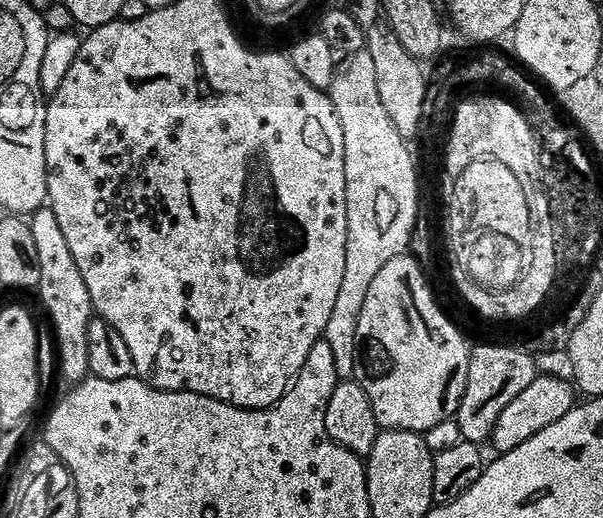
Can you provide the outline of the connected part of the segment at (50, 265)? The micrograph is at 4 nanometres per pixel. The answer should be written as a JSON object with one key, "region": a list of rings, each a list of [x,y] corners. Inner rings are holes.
{"region":[[[41,209],[31,216],[34,242],[38,244],[38,261],[42,265],[42,281],[38,288],[40,299],[52,310],[52,319],[56,322],[56,335],[60,342],[58,359],[68,359],[68,371],[86,371],[84,355],[80,355],[80,347],[88,339],[80,339],[80,335],[68,335],[68,327],[88,327],[94,318],[92,298],[86,289],[86,281],[82,281],[82,273],[74,261],[74,253],[70,253],[70,245],[66,245],[66,236],[62,234],[62,225],[58,225],[58,217],[51,209]]]}

